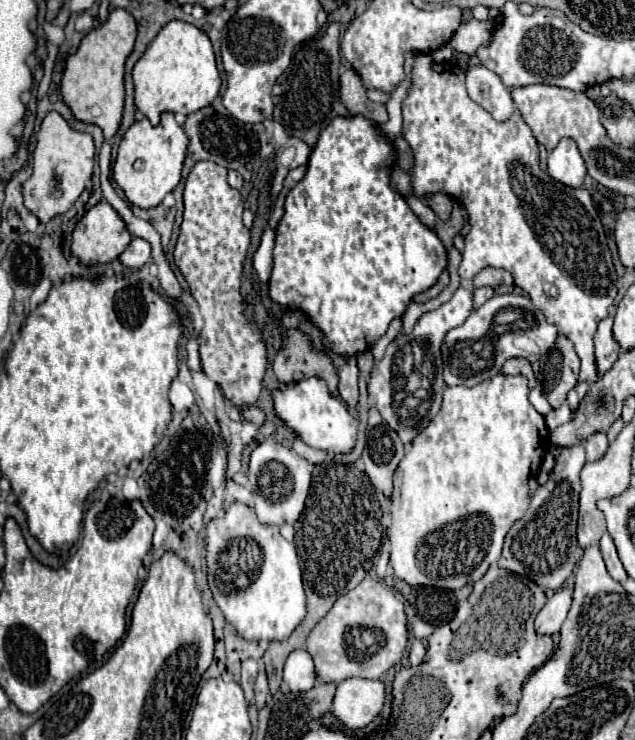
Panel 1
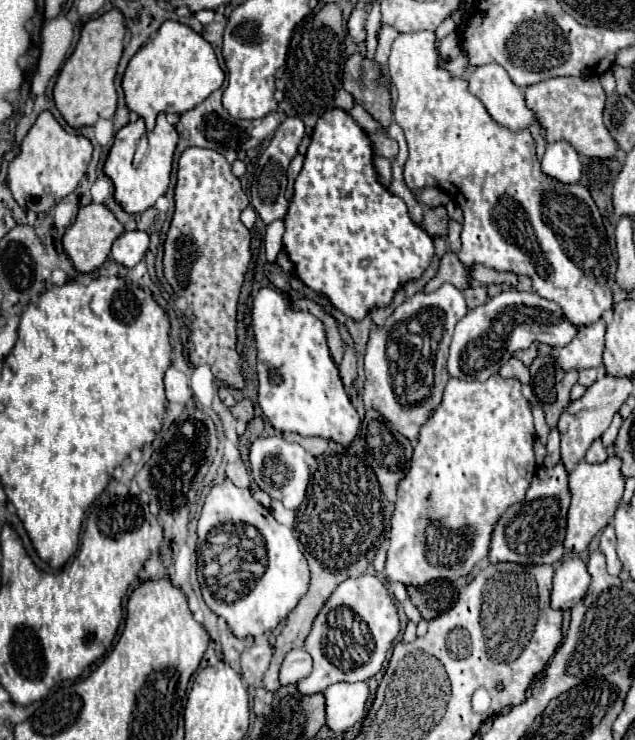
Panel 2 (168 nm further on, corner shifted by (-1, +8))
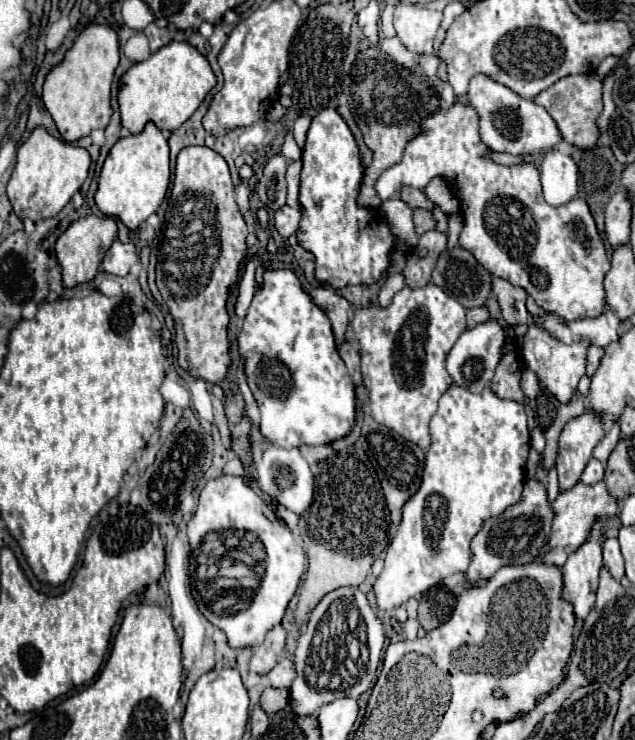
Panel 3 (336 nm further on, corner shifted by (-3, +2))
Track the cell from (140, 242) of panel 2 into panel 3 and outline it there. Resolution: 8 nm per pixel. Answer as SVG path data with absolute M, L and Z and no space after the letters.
M116 240L104 254L104 258L100 262L100 270L114 274L114 276L126 276L136 262L140 262L140 258L136 254L136 246L130 242L124 244L124 242Z

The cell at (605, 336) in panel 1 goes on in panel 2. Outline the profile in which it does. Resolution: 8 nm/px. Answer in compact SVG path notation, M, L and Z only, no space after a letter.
M600 318L598 322L584 326L578 330L576 338L572 344L562 346L562 348L552 348L546 344L540 344L540 354L542 356L554 356L556 362L564 368L602 368L602 350L604 350L604 330L606 322Z

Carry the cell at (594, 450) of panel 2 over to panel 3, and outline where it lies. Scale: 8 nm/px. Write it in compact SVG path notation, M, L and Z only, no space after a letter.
M592 458L592 460L588 462L588 466L584 468L584 472L582 472L582 478L580 478L580 480L582 480L584 484L592 486L592 484L600 482L602 478L604 478L604 464Z

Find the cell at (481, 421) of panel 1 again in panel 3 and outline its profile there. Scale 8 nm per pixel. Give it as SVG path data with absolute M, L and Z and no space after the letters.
M452 386L438 402L438 410L430 420L430 436L432 436L432 446L426 452L426 466L424 466L424 476L422 476L422 486L420 490L404 504L404 516L402 522L398 526L398 534L396 538L390 542L388 550L386 550L386 558L384 558L384 570L382 574L376 578L372 590L374 590L374 600L376 600L376 608L378 610L394 610L402 604L406 604L410 598L418 598L422 592L426 592L428 588L436 586L438 582L442 582L442 578L450 576L450 574L458 574L464 572L472 560L472 552L470 552L470 540L472 536L482 528L482 522L502 514L508 506L516 504L520 500L520 492L524 486L524 464L528 458L528 450L530 450L530 432L526 428L526 414L524 414L524 406L512 400L500 400L490 388L484 388L480 394L472 394L462 386Z

